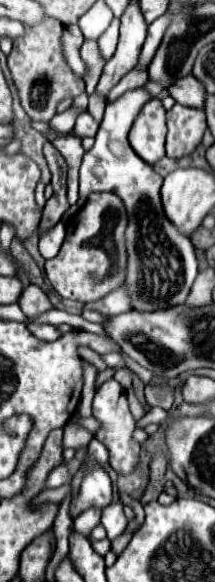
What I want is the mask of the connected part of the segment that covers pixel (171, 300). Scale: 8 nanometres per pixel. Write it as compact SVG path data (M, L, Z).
M136 87L120 95L116 101L106 105L104 121L96 133L94 147L84 155L80 167L80 197L86 199L96 191L116 193L128 211L126 247L128 247L128 275L126 285L132 295L132 309L152 311L168 309L168 305L180 305L186 301L190 287L198 275L198 263L194 245L188 237L180 235L176 227L164 217L160 187L162 177L142 161L128 143L128 131L138 117L140 109L152 99L144 87Z

